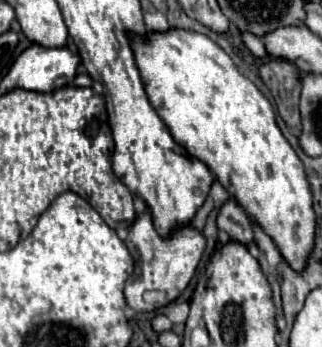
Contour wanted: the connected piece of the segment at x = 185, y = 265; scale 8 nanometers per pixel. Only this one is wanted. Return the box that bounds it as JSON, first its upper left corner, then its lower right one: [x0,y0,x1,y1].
[125,210,205,312]

